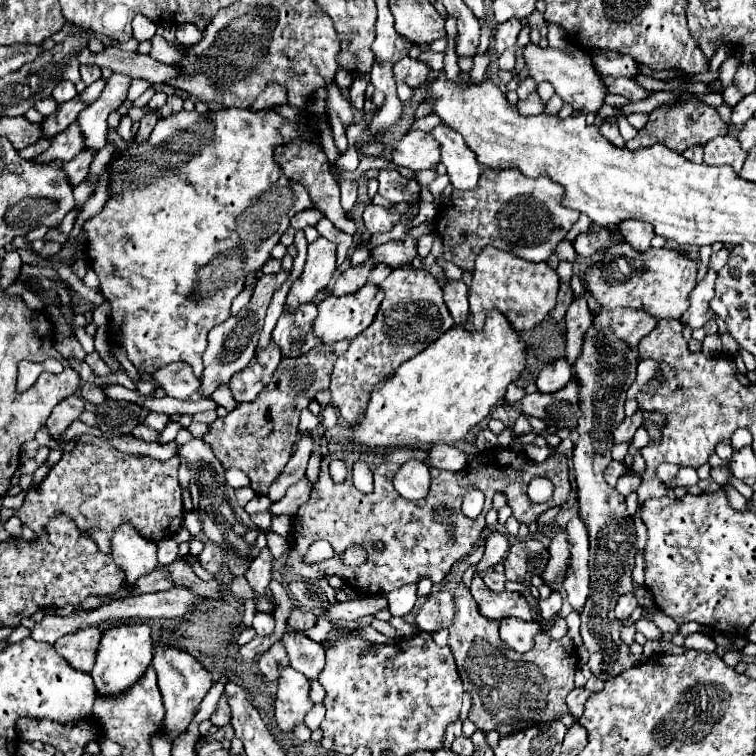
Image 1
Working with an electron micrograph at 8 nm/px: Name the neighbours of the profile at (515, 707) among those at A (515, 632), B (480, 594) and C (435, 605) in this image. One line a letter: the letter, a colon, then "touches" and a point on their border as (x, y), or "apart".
A: touches (510, 646)
B: touches (478, 610)
C: touches (454, 609)

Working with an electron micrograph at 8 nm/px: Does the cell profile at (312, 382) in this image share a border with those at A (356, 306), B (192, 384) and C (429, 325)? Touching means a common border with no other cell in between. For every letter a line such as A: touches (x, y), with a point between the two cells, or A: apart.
A: touches (335, 342)
B: apart
C: touches (335, 361)

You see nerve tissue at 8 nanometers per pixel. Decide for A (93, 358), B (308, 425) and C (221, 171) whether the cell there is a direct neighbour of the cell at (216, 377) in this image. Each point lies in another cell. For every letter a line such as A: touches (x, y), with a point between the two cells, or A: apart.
A: apart
B: apart
C: touches (207, 345)

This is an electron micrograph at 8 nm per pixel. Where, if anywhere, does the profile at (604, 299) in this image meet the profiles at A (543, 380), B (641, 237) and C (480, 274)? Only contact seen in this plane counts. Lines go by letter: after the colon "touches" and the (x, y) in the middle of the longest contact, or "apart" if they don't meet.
A: apart
B: touches (635, 249)
C: apart

